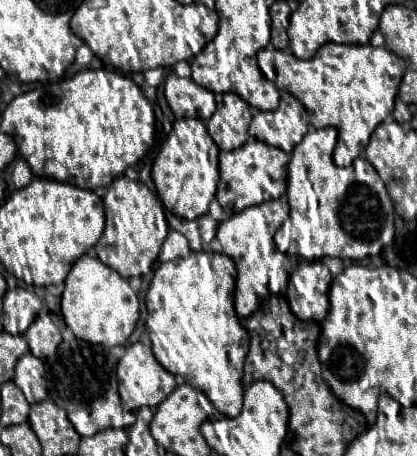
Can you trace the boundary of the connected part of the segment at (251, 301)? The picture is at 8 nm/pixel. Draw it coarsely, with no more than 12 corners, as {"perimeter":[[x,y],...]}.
{"perimeter":[[286,195],[219,224],[237,266],[235,310],[246,318],[285,294],[294,267],[275,247]]}

